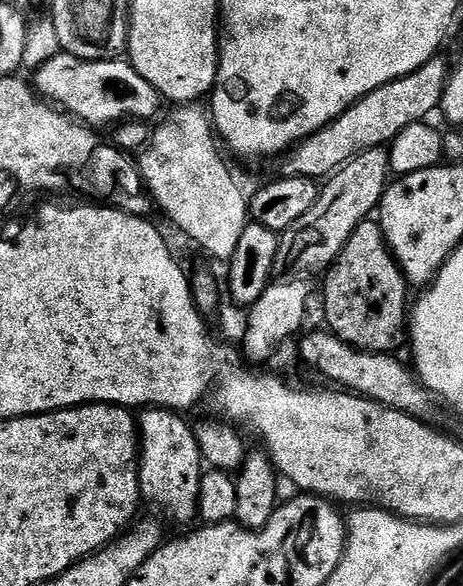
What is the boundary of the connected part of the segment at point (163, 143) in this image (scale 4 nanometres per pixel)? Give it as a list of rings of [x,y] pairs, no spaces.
[[[197,105],[178,106],[156,124],[158,127],[152,128],[149,146],[139,155],[139,170],[156,210],[162,211],[207,254],[227,261],[239,245],[245,224],[250,222],[249,205],[246,192],[241,192],[236,177],[217,152],[218,140],[210,116],[199,108]]]

